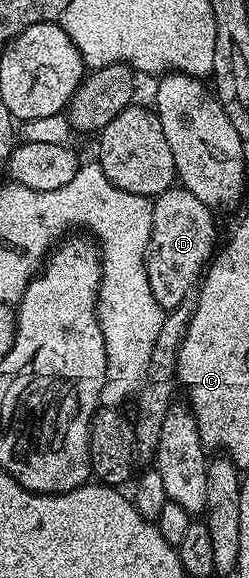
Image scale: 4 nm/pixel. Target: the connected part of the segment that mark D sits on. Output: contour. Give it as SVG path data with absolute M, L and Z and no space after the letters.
M171 187L159 193L152 204L154 206L153 227L150 229L150 241L146 254L146 274L153 297L164 311L169 311L185 302L184 295L194 283L197 284L201 273L215 254L217 243L213 210L202 200L196 199L196 195L192 195L185 187Z

